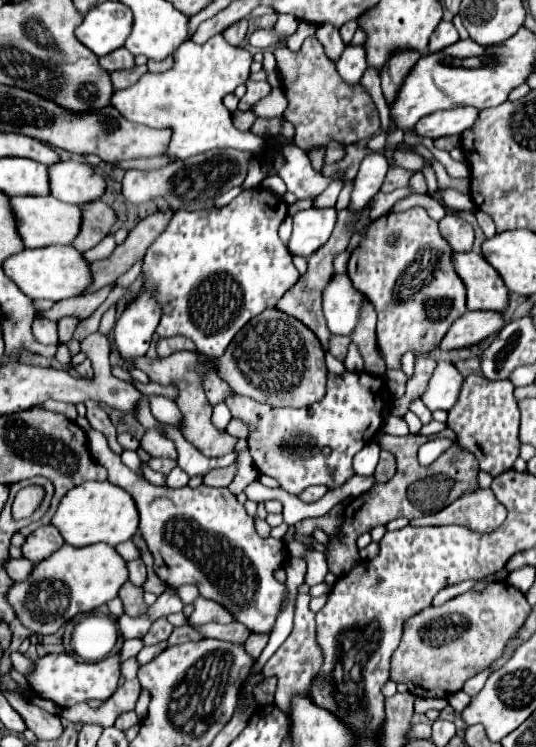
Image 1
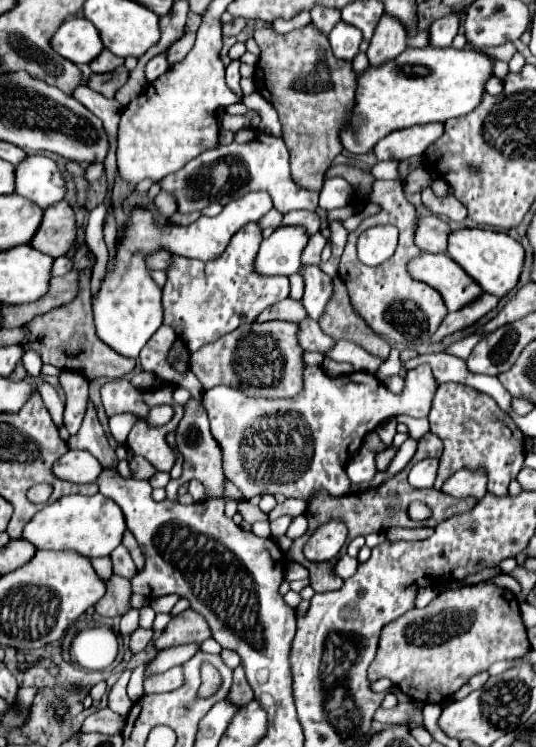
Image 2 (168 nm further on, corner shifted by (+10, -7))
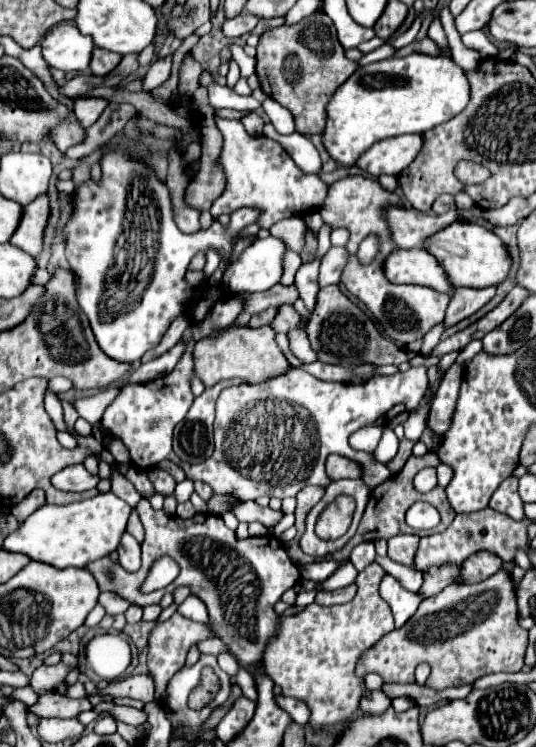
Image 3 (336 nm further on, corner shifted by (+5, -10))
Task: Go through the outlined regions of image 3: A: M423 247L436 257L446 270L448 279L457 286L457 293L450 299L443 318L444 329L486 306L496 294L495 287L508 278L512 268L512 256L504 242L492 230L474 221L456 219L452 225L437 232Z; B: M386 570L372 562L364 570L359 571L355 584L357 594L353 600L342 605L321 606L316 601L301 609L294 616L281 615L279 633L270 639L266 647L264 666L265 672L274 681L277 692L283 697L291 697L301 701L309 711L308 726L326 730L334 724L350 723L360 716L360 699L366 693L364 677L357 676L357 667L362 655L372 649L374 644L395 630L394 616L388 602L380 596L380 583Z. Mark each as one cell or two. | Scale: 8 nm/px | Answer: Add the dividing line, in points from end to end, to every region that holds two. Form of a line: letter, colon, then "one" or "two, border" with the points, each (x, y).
A: two, border (457, 287), (476, 288), (494, 287)
B: one

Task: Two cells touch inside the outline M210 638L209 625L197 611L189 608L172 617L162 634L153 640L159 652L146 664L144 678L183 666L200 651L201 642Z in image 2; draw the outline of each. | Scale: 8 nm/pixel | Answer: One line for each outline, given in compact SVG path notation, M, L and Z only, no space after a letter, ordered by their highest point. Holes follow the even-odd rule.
M189 608L180 615L172 617L162 634L153 640L155 649L162 650L176 645L202 642L211 638L211 631L204 617Z
M191 642L162 649L146 664L144 678L165 673L175 666L183 666L200 651L201 642Z

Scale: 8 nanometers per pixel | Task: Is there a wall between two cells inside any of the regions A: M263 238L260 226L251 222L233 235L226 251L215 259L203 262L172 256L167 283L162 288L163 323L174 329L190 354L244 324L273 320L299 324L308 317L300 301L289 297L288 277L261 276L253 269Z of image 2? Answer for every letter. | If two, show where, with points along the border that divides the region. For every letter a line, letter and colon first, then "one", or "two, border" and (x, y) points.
A: two, border (288, 297), (267, 306), (254, 319), (255, 321)

